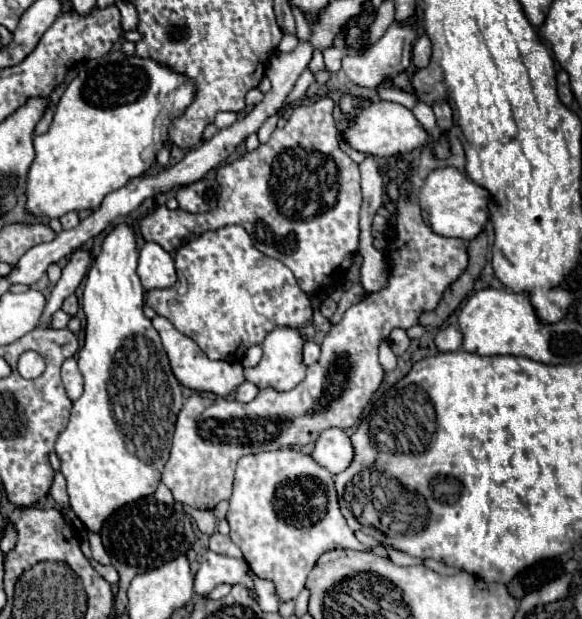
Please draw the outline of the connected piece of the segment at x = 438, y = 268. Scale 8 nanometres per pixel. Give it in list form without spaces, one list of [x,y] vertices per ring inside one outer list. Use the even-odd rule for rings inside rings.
[[[409,179],[401,187],[401,197],[397,205],[387,201],[387,211],[397,213],[399,217],[395,225],[395,237],[389,241],[389,259],[393,265],[391,275],[389,275],[389,287],[377,293],[369,293],[361,303],[347,309],[343,319],[337,325],[333,325],[327,337],[323,339],[319,361],[307,367],[307,377],[295,389],[285,391],[285,393],[279,393],[275,389],[263,389],[251,403],[237,403],[237,401],[229,401],[223,397],[209,399],[201,395],[191,395],[185,399],[177,415],[177,421],[175,421],[171,455],[161,471],[161,481],[171,489],[175,501],[187,503],[195,509],[213,509],[219,501],[231,497],[235,465],[243,455],[273,451],[273,449],[283,449],[283,447],[313,445],[323,429],[329,429],[329,427],[351,429],[353,425],[361,421],[363,411],[369,405],[373,393],[379,389],[383,381],[383,373],[385,373],[377,359],[377,347],[381,339],[387,339],[393,327],[409,329],[417,325],[419,315],[423,311],[433,311],[443,291],[467,267],[467,241],[435,235],[421,221],[421,211],[419,211],[417,201],[405,199],[407,185],[411,185]]]

